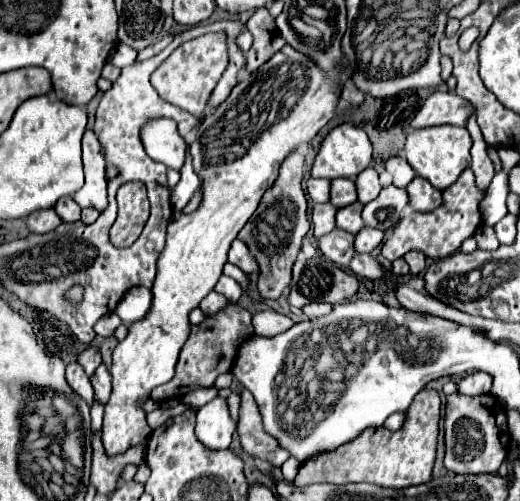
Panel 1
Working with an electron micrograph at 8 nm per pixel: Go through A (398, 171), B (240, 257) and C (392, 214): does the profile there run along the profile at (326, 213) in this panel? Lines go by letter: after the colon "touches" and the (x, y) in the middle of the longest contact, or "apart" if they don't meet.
A: apart
B: apart
C: apart

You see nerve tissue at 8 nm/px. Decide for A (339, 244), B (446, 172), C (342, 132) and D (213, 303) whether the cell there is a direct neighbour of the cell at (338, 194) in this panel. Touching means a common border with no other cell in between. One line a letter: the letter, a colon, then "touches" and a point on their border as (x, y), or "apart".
A: apart
B: apart
C: touches (343, 177)
D: apart

